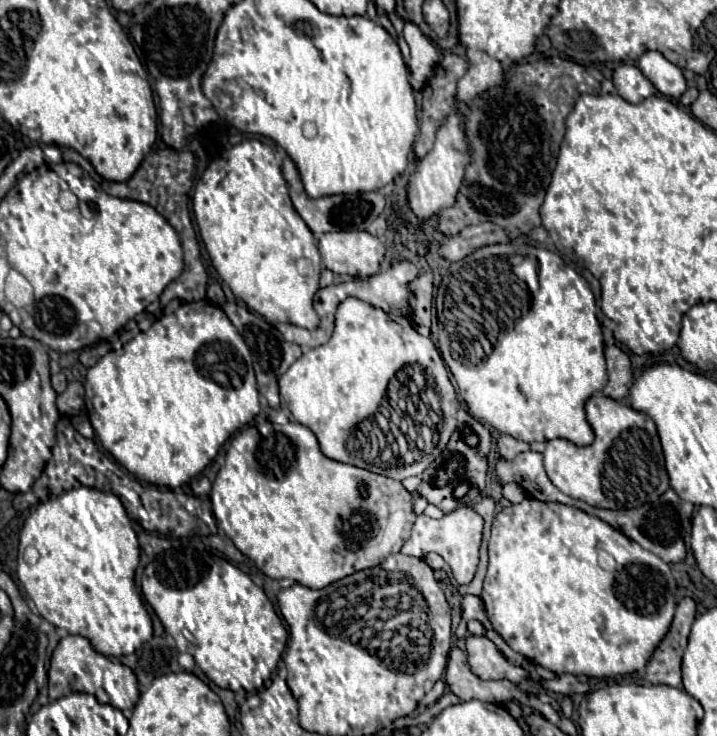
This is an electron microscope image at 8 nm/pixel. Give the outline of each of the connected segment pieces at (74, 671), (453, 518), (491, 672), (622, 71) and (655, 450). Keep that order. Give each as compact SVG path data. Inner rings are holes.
M66 636L58 642L50 658L50 700L58 700L72 692L94 694L103 704L112 704L118 710L134 708L140 696L136 674L119 661L96 652L88 638L84 636Z
M458 506L454 512L444 514L440 520L420 514L412 528L412 536L402 546L402 552L408 556L416 556L416 558L424 558L428 552L436 552L450 564L450 568L456 568L456 574L468 574L466 578L458 578L458 580L470 582L470 574L474 574L476 564L474 560L468 560L468 558L472 558L474 552L478 556L480 538L482 538L482 518L472 508ZM464 570L470 570L470 572L464 572Z
M470 636L466 638L468 664L472 672L482 680L510 680L520 684L526 678L526 670L510 664L504 654L494 646L486 636Z
M620 64L612 74L612 82L618 94L628 98L628 102L642 102L644 98L658 92L634 64Z
M594 394L586 402L586 416L596 434L590 446L580 448L564 438L546 442L544 466L558 490L596 508L626 510L654 502L670 488L660 438L650 416L604 394Z

